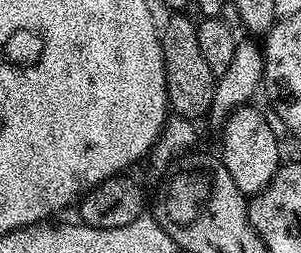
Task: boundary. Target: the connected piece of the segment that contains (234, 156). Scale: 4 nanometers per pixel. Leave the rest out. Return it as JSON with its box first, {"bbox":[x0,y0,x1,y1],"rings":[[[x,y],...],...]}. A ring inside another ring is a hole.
{"bbox":[220,104,278,196],"rings":[[[254,104],[238,106],[225,119],[226,127],[222,130],[222,154],[220,161],[224,167],[225,177],[234,181],[237,193],[242,196],[259,194],[278,171],[278,138],[270,127],[271,119],[261,114]],[[270,121],[270,122],[269,122]]]}

